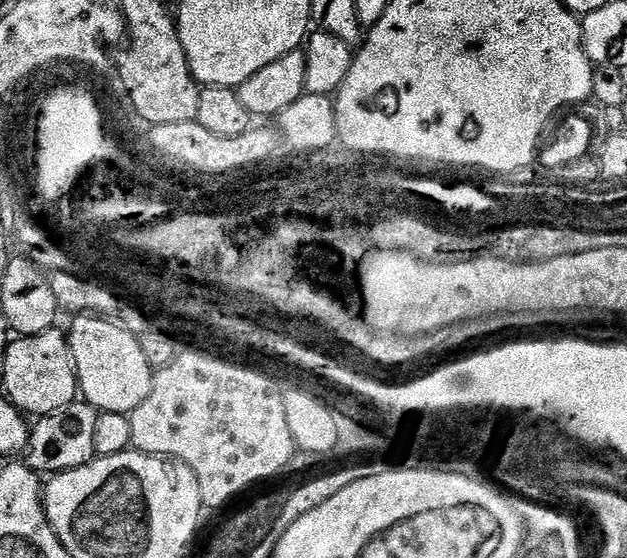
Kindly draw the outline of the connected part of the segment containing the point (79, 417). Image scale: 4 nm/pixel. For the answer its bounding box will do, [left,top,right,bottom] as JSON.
[24,401,100,473]

